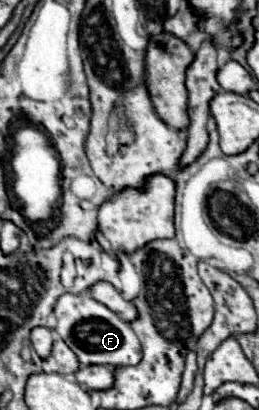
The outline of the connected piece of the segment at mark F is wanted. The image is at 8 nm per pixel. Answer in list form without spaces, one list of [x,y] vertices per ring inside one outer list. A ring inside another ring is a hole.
[[[64,294],[54,306],[56,332],[68,344],[68,348],[78,356],[82,366],[90,364],[110,364],[110,366],[130,366],[138,364],[142,358],[140,342],[128,322],[120,320],[112,310],[94,300],[92,296]]]

